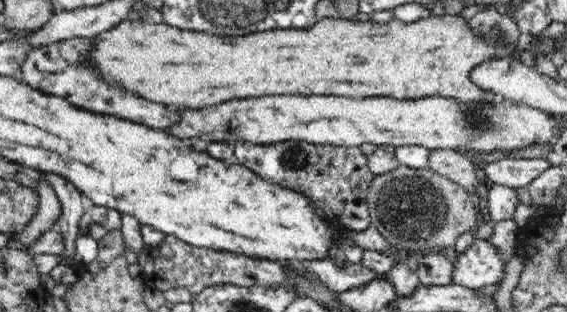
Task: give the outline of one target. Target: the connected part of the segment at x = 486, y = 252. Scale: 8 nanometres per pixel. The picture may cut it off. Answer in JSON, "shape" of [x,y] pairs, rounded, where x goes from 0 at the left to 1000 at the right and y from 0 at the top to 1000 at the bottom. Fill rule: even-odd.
{"shape":[[[838,756],[834,782],[801,840],[797,907],[831,929],[880,910],[891,856],[875,785]]]}

